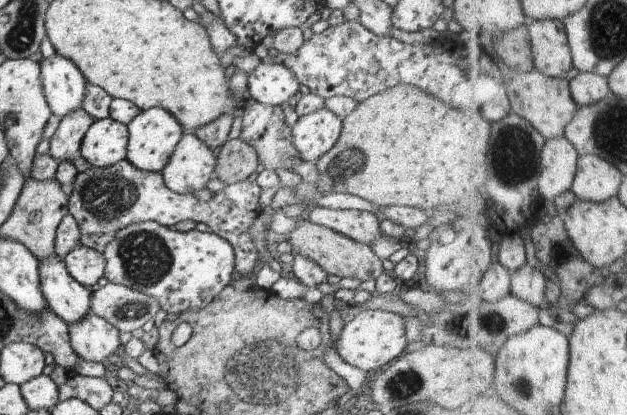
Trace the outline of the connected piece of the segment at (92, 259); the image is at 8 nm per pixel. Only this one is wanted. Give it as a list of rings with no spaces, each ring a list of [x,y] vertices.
[[[79,245],[63,258],[70,277],[82,286],[94,286],[104,277],[106,258],[92,248]]]

